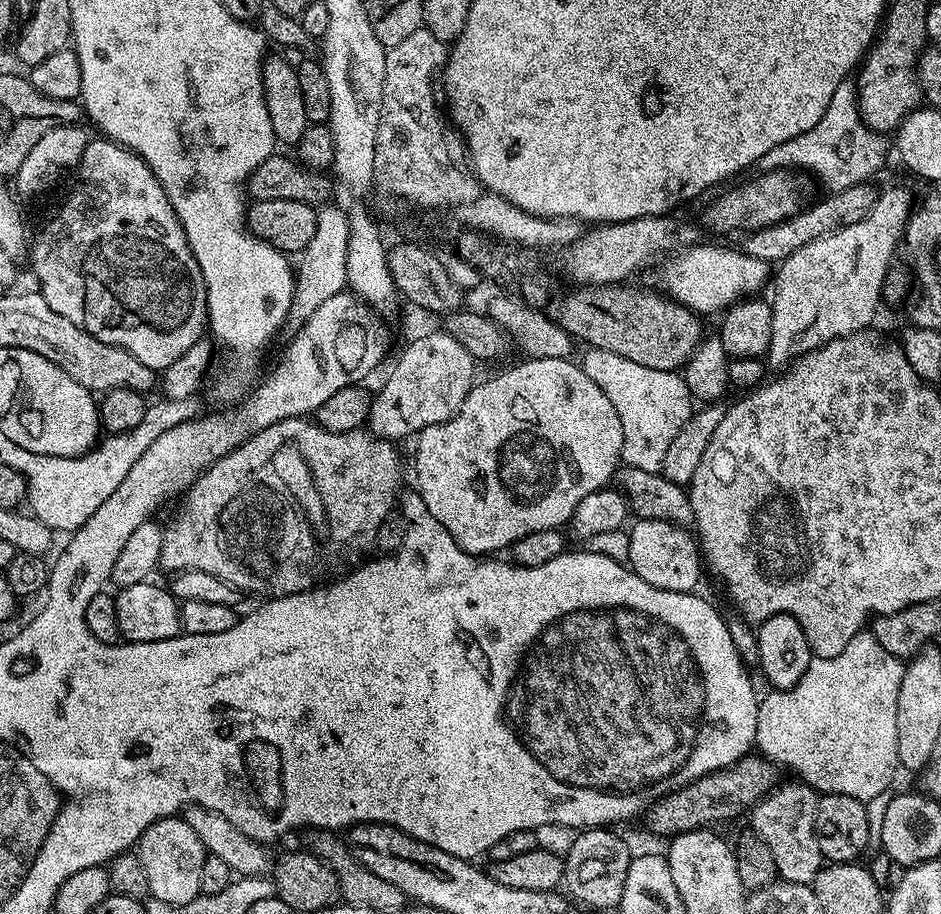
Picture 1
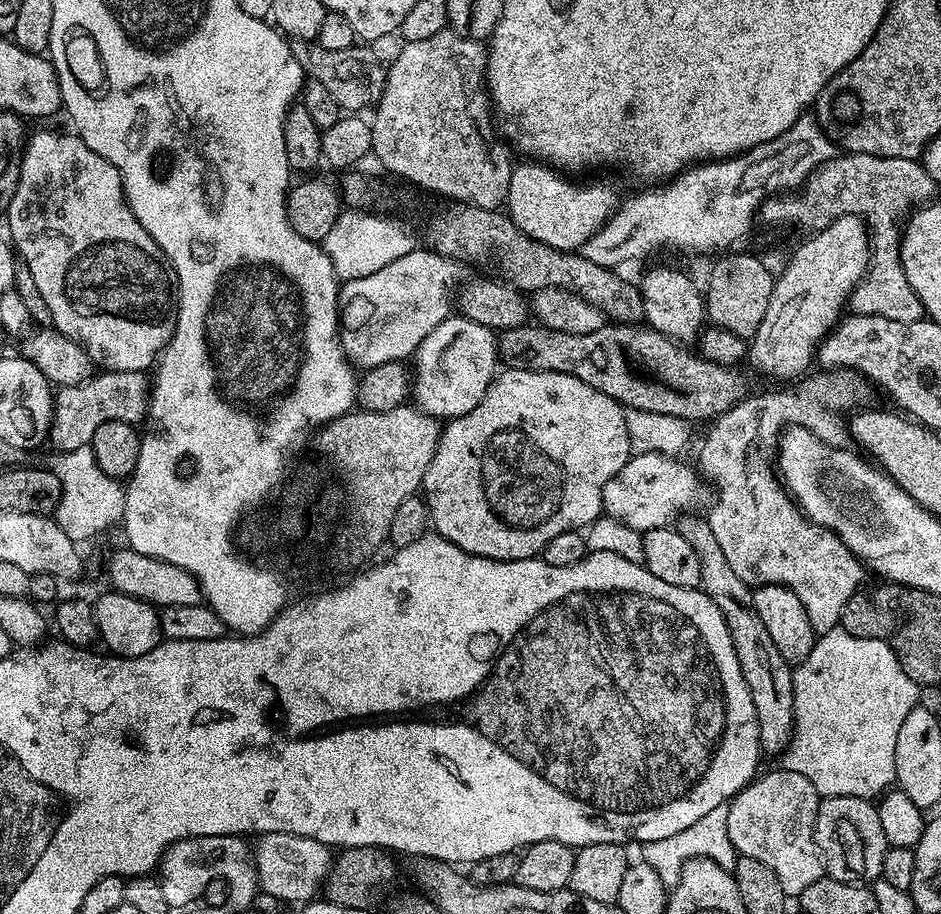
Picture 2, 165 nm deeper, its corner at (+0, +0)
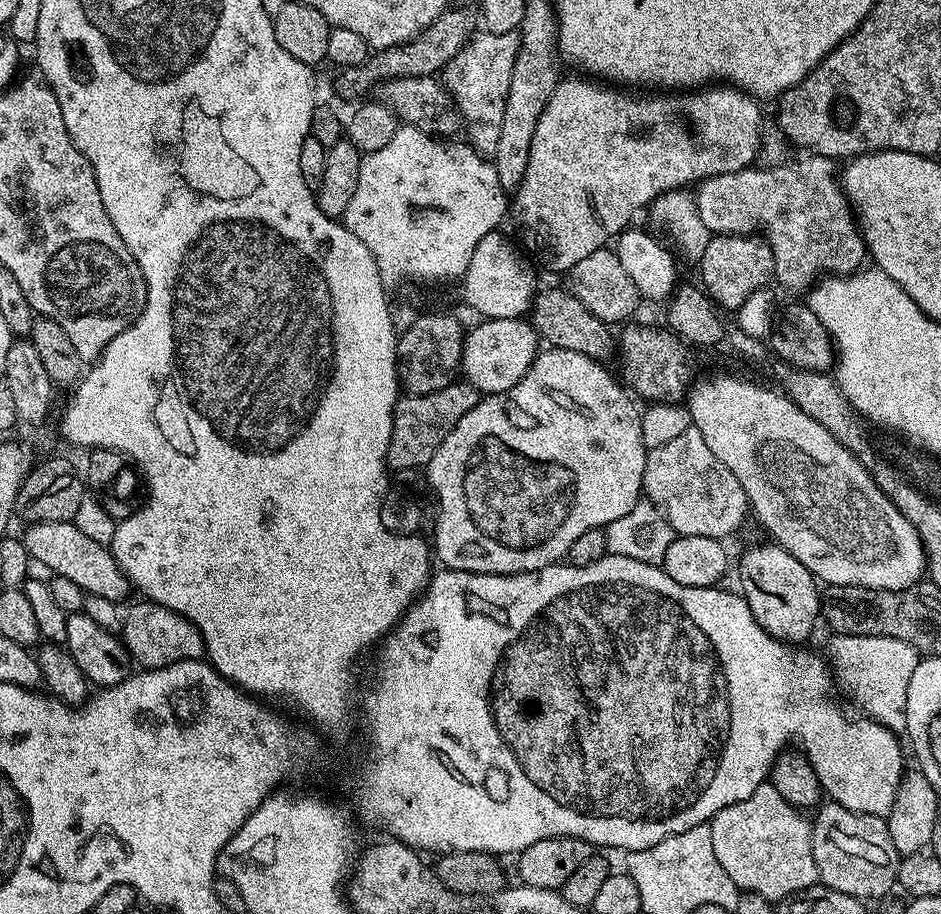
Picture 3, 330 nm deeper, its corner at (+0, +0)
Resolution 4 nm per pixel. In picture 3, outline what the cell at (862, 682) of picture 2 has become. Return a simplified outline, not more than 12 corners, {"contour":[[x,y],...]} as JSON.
{"contour":[[893,636],[831,637],[835,683],[869,720],[907,733],[921,660]]}

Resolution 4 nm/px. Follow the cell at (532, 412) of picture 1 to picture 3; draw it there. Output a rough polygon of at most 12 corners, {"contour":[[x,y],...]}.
{"contour":[[545,347],[426,465],[434,556],[561,563],[642,498],[637,401]]}

